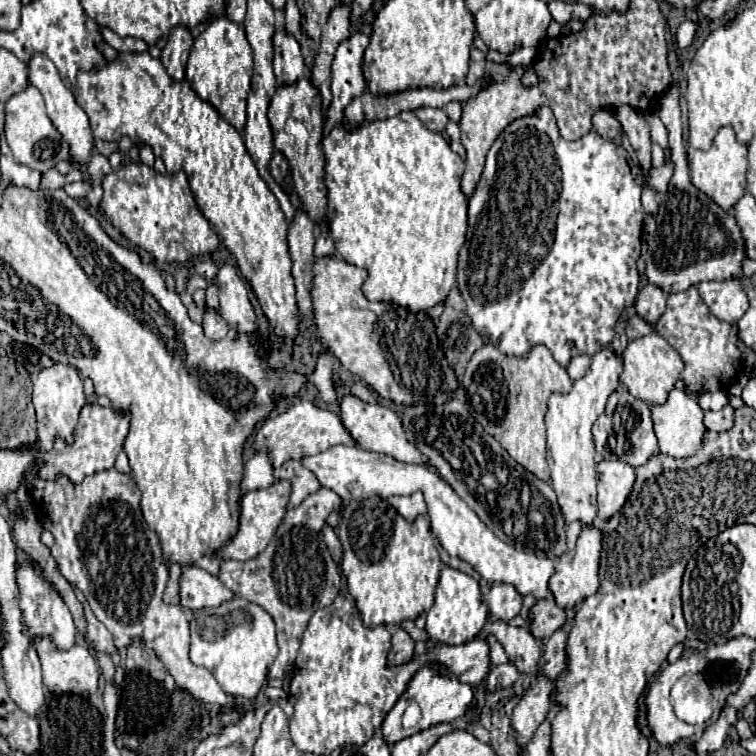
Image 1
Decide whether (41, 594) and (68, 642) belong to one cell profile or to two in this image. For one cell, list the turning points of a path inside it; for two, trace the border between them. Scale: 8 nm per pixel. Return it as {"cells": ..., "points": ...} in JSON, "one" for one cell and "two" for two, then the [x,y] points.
{"cells":"one","points":[[56,605]]}

